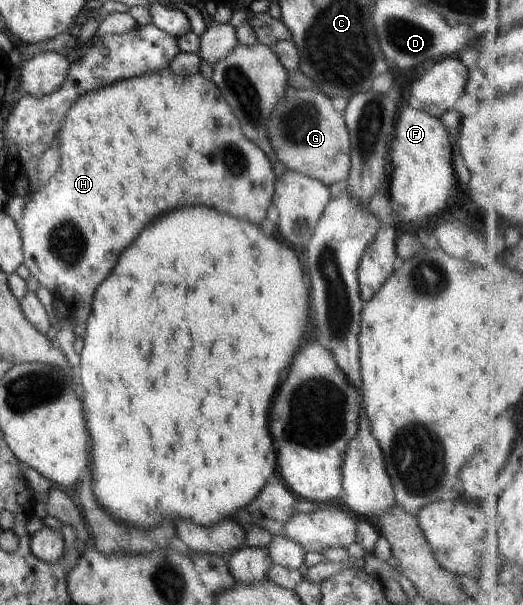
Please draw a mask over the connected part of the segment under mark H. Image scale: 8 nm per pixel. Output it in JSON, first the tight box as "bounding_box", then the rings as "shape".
{"bounding_box":[16,67,277,339],"shape":[[[169,67],[162,69],[160,73],[148,73],[148,75],[140,75],[134,79],[116,81],[112,85],[106,85],[106,87],[101,87],[92,93],[86,93],[84,97],[80,97],[62,121],[56,144],[60,151],[60,169],[42,189],[36,190],[28,203],[25,203],[20,223],[17,223],[16,227],[23,243],[23,265],[40,285],[48,289],[62,303],[65,313],[69,314],[70,321],[74,323],[72,331],[74,331],[76,339],[84,337],[86,320],[90,317],[94,289],[108,277],[108,273],[112,271],[112,267],[118,261],[118,255],[124,251],[124,247],[130,241],[136,239],[136,235],[146,227],[146,223],[152,217],[156,217],[158,213],[164,213],[168,209],[174,209],[174,207],[208,205],[208,207],[216,207],[220,211],[226,211],[234,217],[248,219],[250,223],[262,225],[271,204],[277,178],[272,170],[270,160],[264,155],[264,151],[258,145],[254,145],[252,141],[248,141],[248,137],[244,137],[244,133],[240,129],[240,122],[234,117],[232,109],[228,107],[228,103],[222,97],[220,90],[212,83],[212,80],[204,77],[201,72],[196,73],[196,75],[178,77],[170,71]]]}

